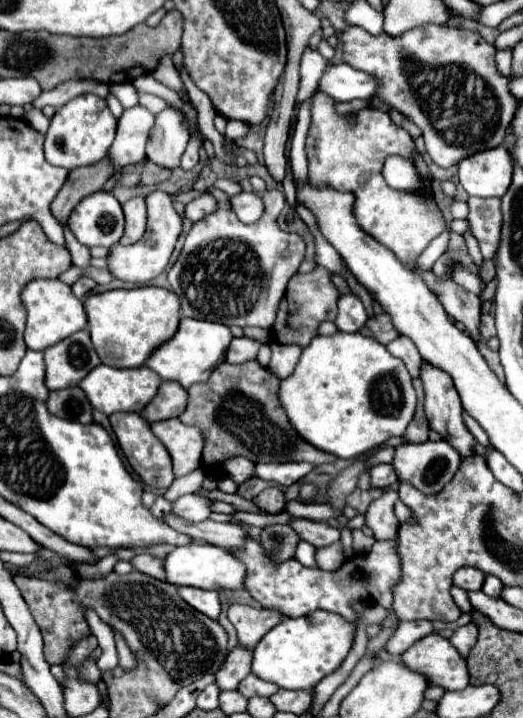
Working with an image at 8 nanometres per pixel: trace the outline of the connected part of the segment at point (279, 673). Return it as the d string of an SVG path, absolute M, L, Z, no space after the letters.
M313 611L303 617L285 617L253 649L253 673L265 681L277 683L283 689L313 689L323 677L333 673L343 663L343 659L353 647L355 629L357 627L345 617L329 611Z

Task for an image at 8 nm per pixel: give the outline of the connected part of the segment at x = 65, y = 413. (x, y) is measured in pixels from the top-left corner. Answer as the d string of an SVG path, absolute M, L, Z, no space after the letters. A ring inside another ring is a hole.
M69 387L49 393L47 407L53 415L79 423L93 423L93 407L81 387Z

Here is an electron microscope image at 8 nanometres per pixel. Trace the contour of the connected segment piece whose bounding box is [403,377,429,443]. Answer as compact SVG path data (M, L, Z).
M419 377L413 379L413 387L417 391L417 409L415 409L415 417L413 421L409 423L407 431L405 431L405 443L423 443L427 439L427 431L429 431L429 425L427 425L427 417L425 417L424 411L424 389L423 383Z

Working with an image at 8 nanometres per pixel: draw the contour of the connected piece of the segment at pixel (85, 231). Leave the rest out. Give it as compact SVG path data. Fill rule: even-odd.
M107 191L85 197L67 219L75 237L87 247L115 245L123 235L123 223L123 209Z

